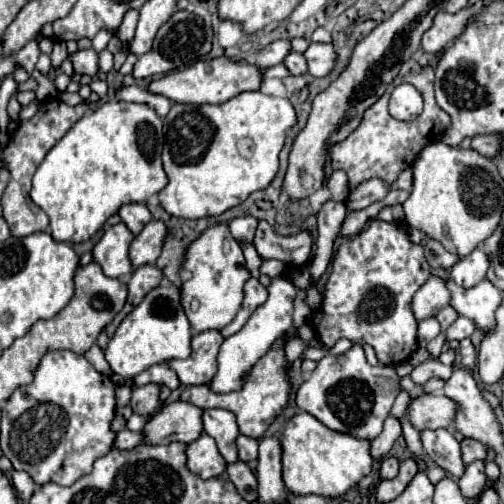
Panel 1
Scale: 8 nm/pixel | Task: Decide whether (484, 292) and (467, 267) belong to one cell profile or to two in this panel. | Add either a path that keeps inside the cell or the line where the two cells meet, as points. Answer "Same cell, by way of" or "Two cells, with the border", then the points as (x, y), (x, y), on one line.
Two cells, with the border (448, 276), (457, 285), (460, 285), (465, 289), (470, 289), (471, 287), (474, 287), (475, 285), (481, 283), (481, 281), (486, 280)

